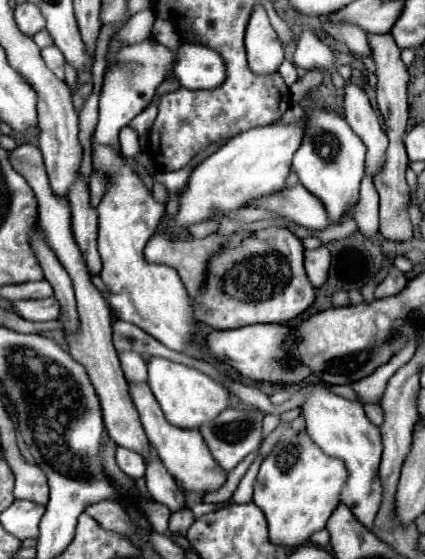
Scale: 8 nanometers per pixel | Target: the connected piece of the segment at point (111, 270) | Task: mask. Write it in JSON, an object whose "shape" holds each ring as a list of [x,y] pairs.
{"shape":[[[111,147],[95,149],[97,169],[109,177],[109,187],[97,207],[99,211],[99,253],[103,259],[101,279],[105,281],[109,293],[107,303],[119,315],[121,321],[133,323],[145,333],[153,335],[165,347],[185,353],[195,359],[209,361],[219,371],[223,365],[213,361],[213,357],[201,349],[201,345],[193,343],[193,307],[191,297],[187,295],[185,285],[181,283],[175,269],[167,265],[147,263],[143,257],[143,247],[157,231],[161,217],[165,215],[165,205],[157,203],[149,189],[141,183],[141,179],[133,173],[133,169],[125,163],[121,155],[117,155]]]}

